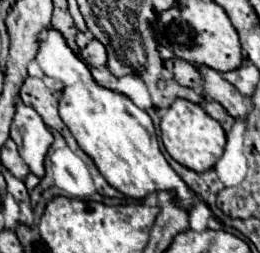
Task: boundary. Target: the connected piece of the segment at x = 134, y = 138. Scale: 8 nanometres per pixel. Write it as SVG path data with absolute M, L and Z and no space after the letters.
M47 30L45 36L47 38L41 40L37 52L37 62L47 76L65 84L59 114L73 132L77 144L93 158L105 180L135 200L143 200L153 192L173 190L173 202L183 210L191 210L195 204L195 192L165 162L149 114L137 108L127 96L99 86L91 78L89 68L69 50L65 38L57 30Z

